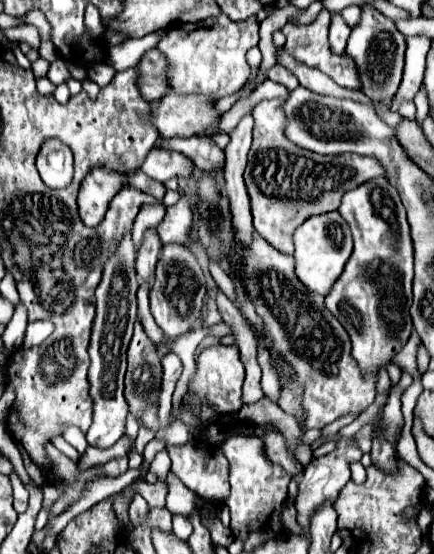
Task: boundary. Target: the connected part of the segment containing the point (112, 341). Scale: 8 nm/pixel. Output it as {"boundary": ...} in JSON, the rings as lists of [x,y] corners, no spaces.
{"boundary":[[[130,235],[122,239],[120,247],[112,255],[112,259],[104,265],[102,281],[96,289],[96,317],[92,327],[92,341],[90,341],[90,395],[94,399],[94,423],[86,433],[88,445],[98,449],[112,447],[122,435],[125,435],[126,413],[128,403],[124,399],[124,373],[126,373],[126,349],[132,339],[132,329],[136,323],[136,271],[134,271],[134,247]]]}

